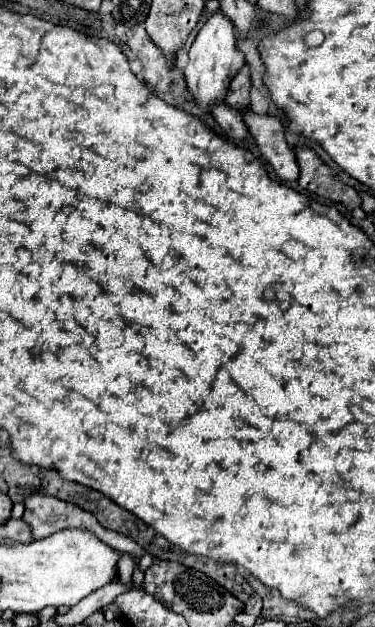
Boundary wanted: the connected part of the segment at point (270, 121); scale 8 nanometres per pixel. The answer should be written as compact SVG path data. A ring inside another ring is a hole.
M251 110L243 112L243 120L255 138L261 156L273 166L275 174L283 182L293 182L299 178L299 166L295 160L295 152L285 142L285 130L277 116L259 116Z

